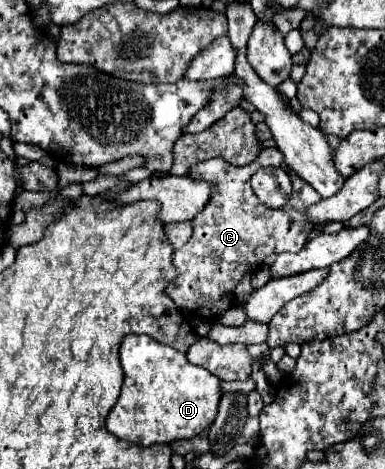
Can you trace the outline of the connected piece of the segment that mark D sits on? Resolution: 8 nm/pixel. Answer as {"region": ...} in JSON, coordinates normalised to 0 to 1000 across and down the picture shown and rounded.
{"region":[[[330,714],[314,731],[325,795],[314,842],[278,885],[278,915],[340,945],[496,936],[532,919],[564,885],[574,812],[527,783],[496,778],[481,753],[418,736],[382,714]]]}

